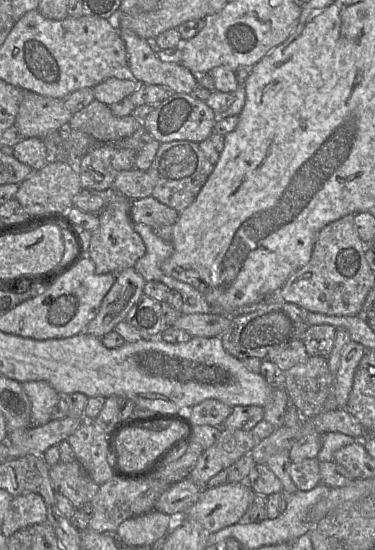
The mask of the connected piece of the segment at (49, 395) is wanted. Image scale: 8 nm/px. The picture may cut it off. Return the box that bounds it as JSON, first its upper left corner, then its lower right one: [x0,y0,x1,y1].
[22,381,60,427]

